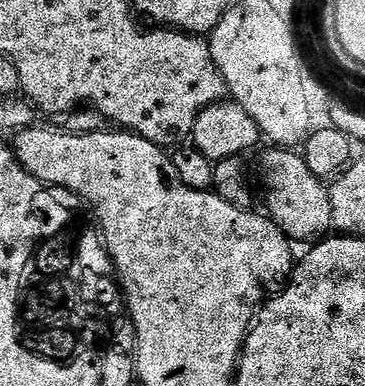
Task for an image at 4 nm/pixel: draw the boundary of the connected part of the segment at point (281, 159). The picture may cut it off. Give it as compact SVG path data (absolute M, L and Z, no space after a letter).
M269 147L261 157L261 185L266 189L265 205L269 220L275 222L290 242L316 243L333 229L329 185L311 175L304 156L289 147Z

